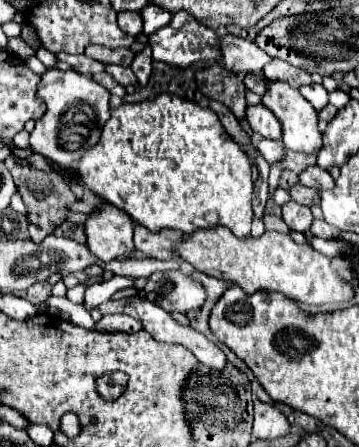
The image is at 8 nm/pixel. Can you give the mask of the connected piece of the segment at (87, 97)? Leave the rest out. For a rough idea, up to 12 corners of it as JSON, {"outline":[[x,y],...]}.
{"outline":[[50,68],[30,146],[70,168],[98,142],[110,92]]}

